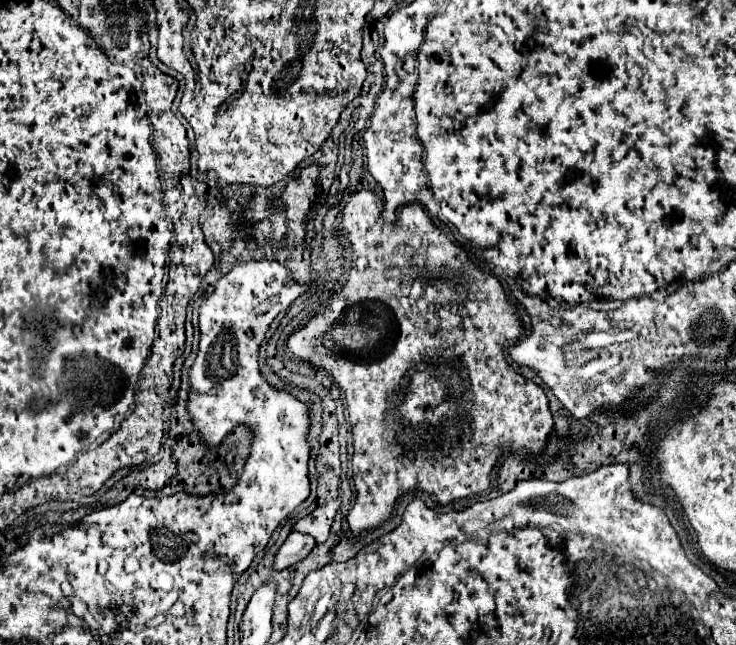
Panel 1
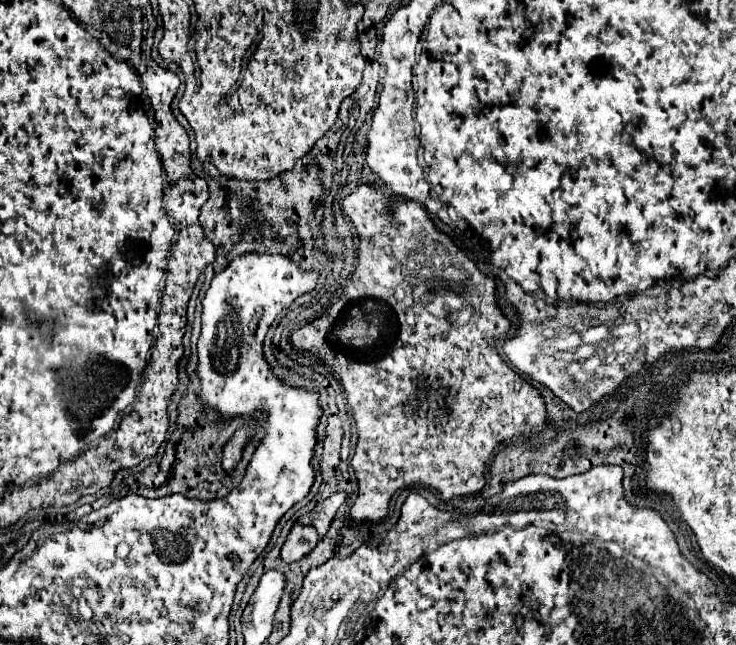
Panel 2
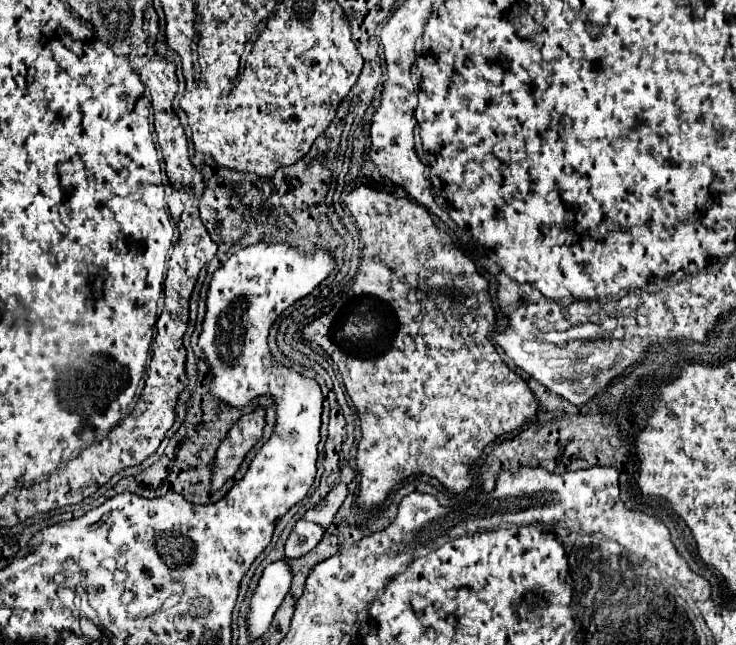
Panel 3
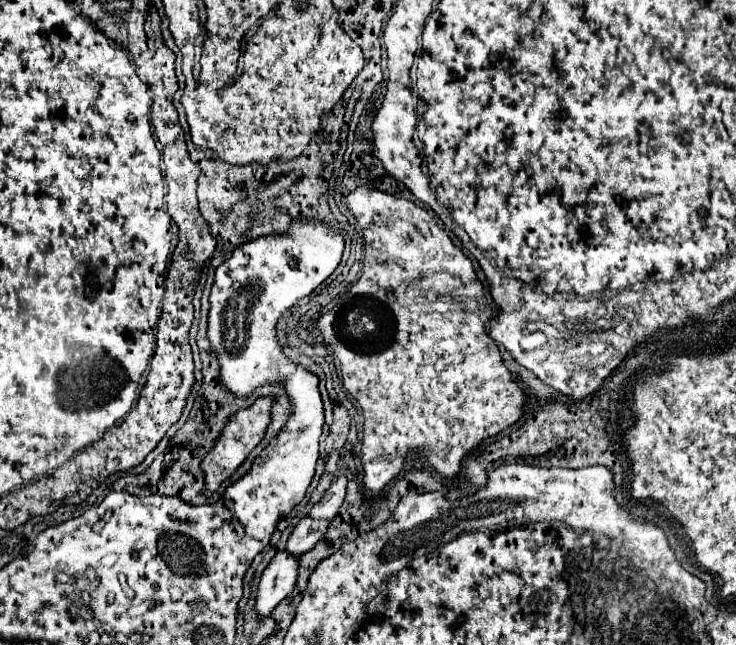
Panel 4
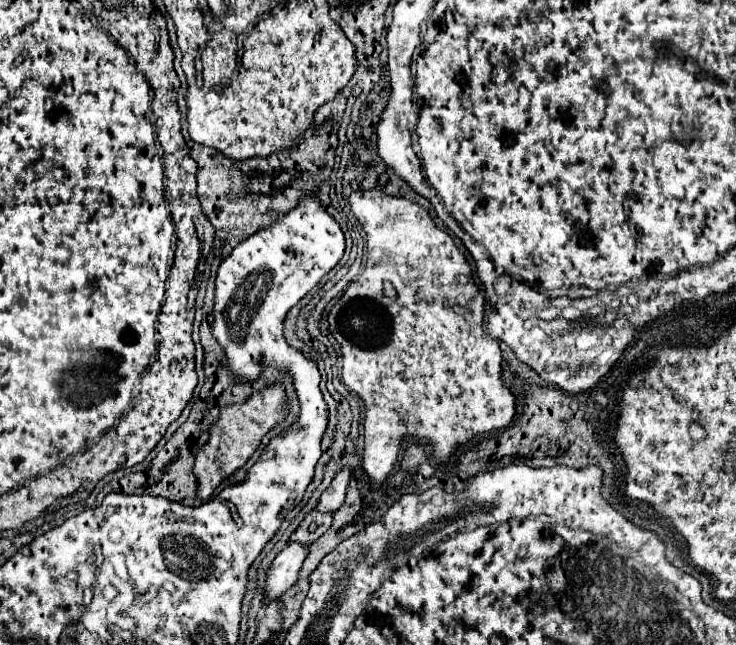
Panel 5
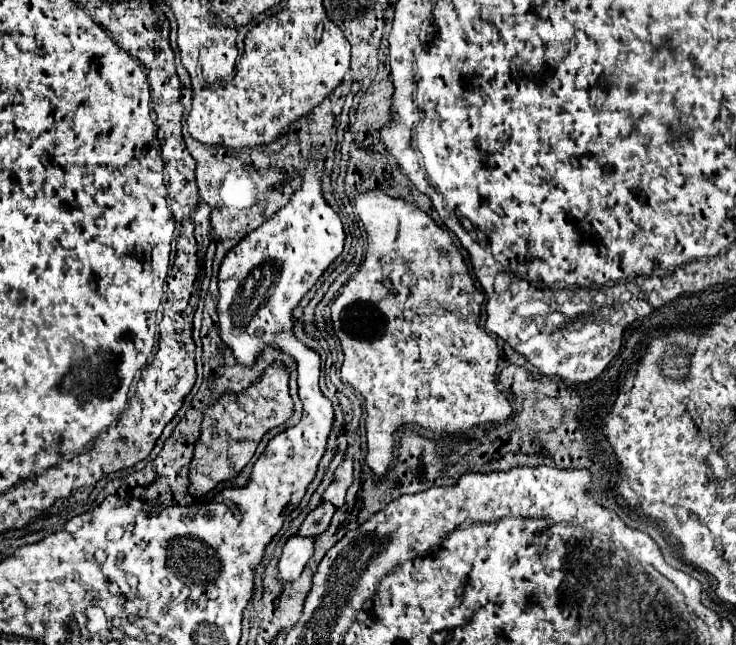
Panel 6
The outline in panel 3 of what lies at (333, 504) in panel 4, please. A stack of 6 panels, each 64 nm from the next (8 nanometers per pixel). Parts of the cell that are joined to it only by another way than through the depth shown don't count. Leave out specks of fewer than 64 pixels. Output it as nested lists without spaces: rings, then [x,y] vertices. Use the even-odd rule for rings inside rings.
[[[340,482],[336,484],[326,498],[322,498],[314,508],[310,508],[306,514],[304,514],[304,520],[310,520],[314,524],[320,524],[322,528],[328,528],[332,524],[332,518],[334,514],[338,512],[338,508],[342,506],[346,498],[346,484]]]

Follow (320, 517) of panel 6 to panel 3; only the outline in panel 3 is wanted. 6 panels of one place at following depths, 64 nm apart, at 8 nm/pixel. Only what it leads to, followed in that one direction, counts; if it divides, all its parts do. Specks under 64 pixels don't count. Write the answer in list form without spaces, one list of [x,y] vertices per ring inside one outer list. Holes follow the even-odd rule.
[[[298,520],[292,534],[286,540],[286,558],[292,560],[308,554],[322,540],[322,534],[324,534],[324,528],[320,528],[318,524]]]

